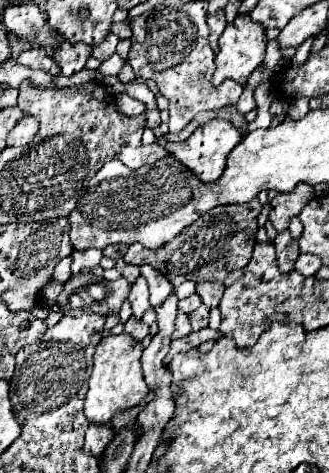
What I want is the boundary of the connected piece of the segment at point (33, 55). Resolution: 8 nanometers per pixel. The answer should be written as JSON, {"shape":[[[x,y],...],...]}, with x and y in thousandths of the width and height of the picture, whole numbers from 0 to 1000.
{"shape":[[[97,101],[97,106],[67,110],[67,114],[49,123],[49,131],[55,131],[61,140],[122,144],[122,148],[134,148],[134,152],[146,152],[146,156],[152,156],[158,140],[170,140],[170,131],[164,131],[128,101]]]}

